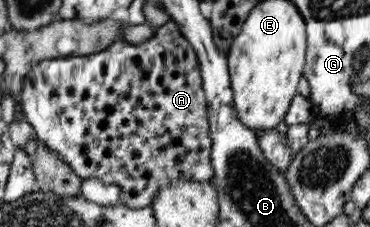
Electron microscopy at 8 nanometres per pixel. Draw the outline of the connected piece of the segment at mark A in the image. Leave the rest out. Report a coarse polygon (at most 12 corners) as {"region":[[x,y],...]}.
{"region":[[171,20],[42,60],[22,117],[138,210],[212,183],[200,63]]}

